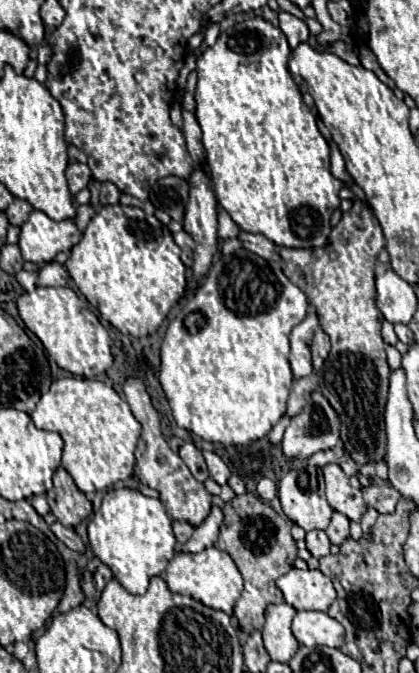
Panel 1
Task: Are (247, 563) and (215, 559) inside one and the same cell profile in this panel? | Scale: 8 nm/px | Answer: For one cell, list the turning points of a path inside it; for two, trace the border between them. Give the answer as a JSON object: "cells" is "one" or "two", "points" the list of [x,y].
{"cells":"two","points":[[214,545],[218,550],[223,550],[230,555],[243,578],[243,592],[241,598],[234,606],[233,614]]}

